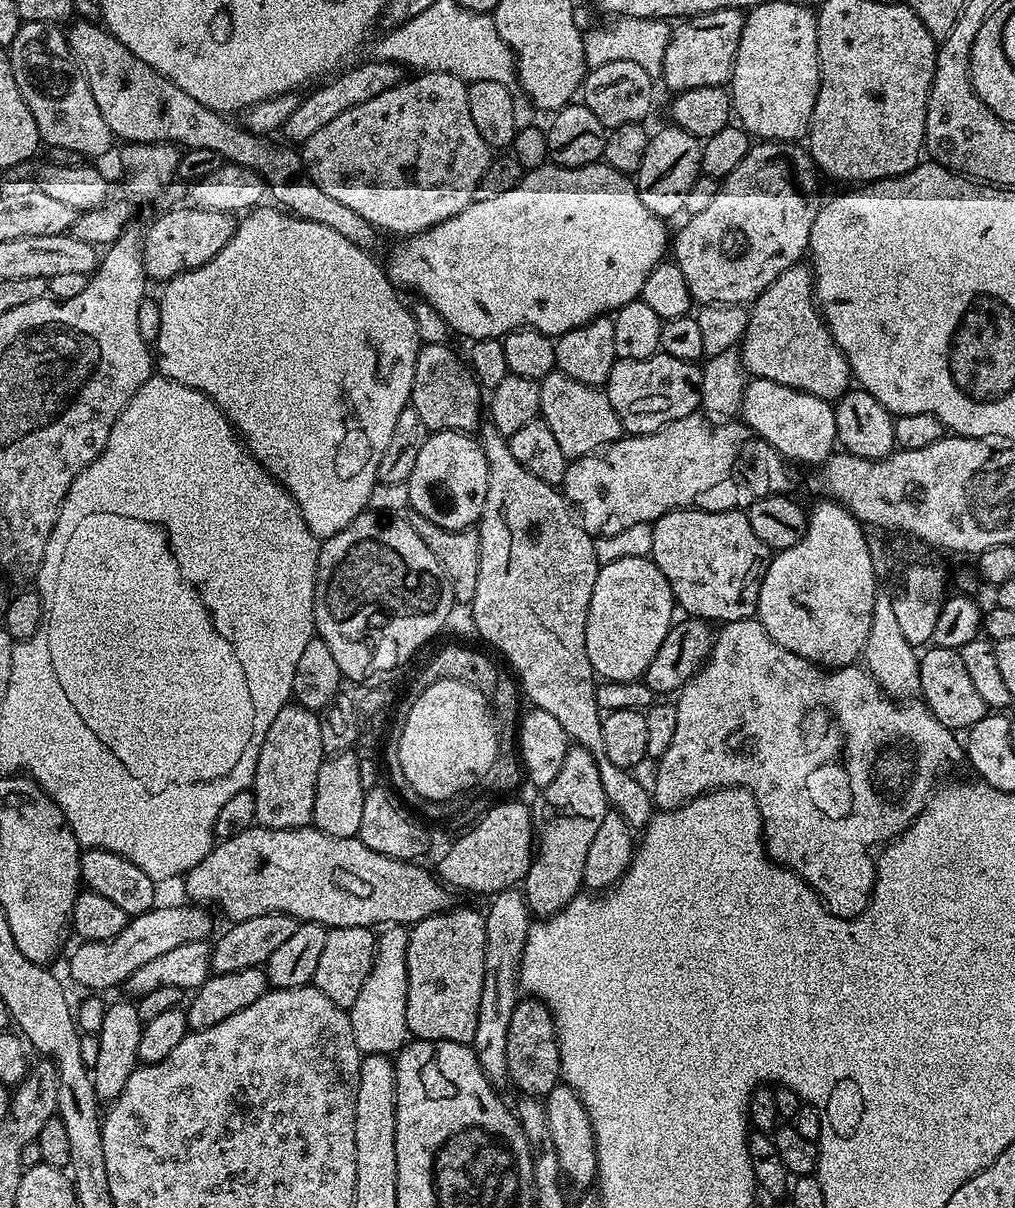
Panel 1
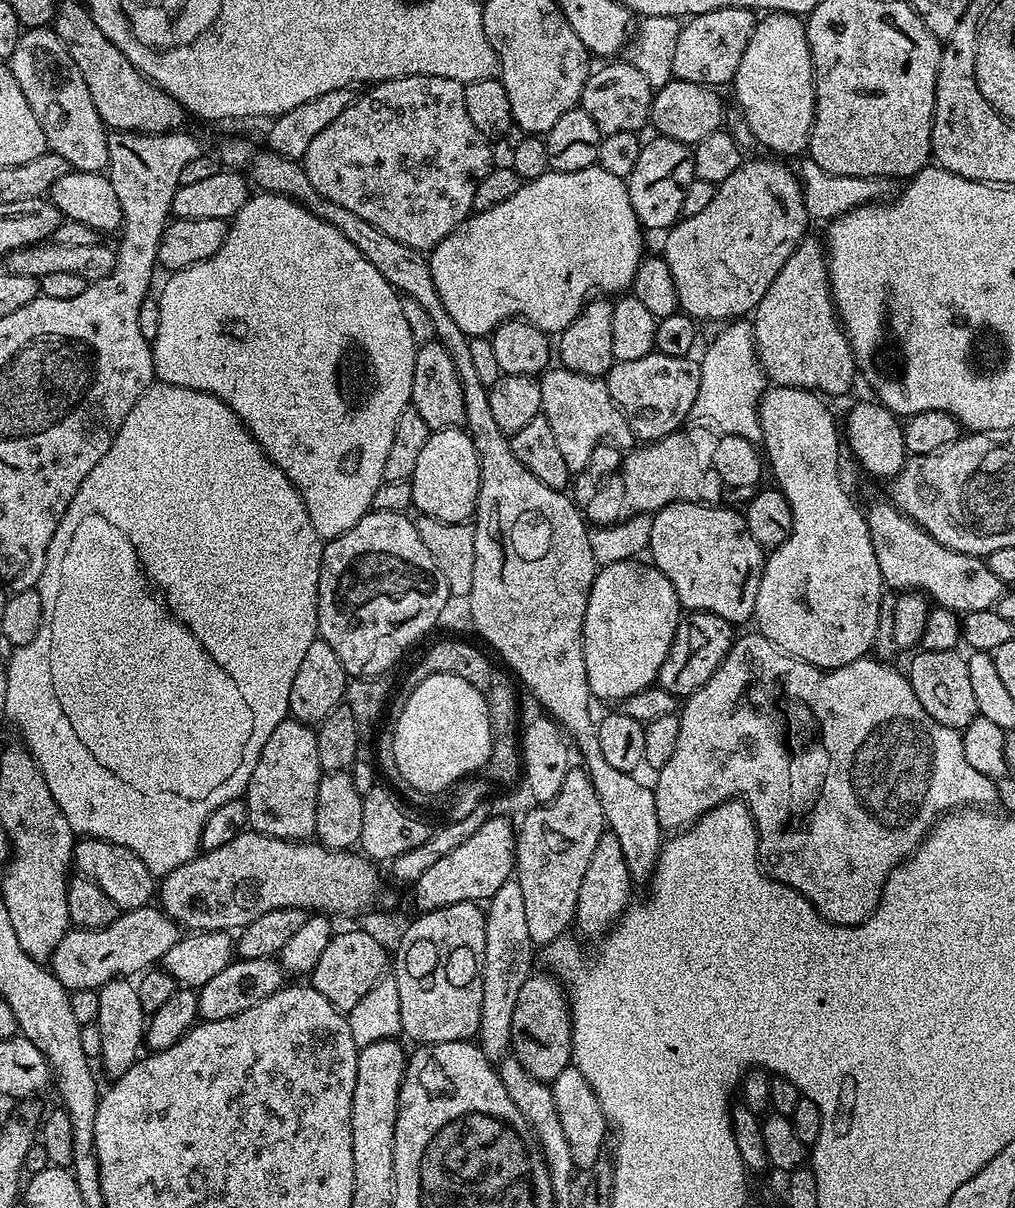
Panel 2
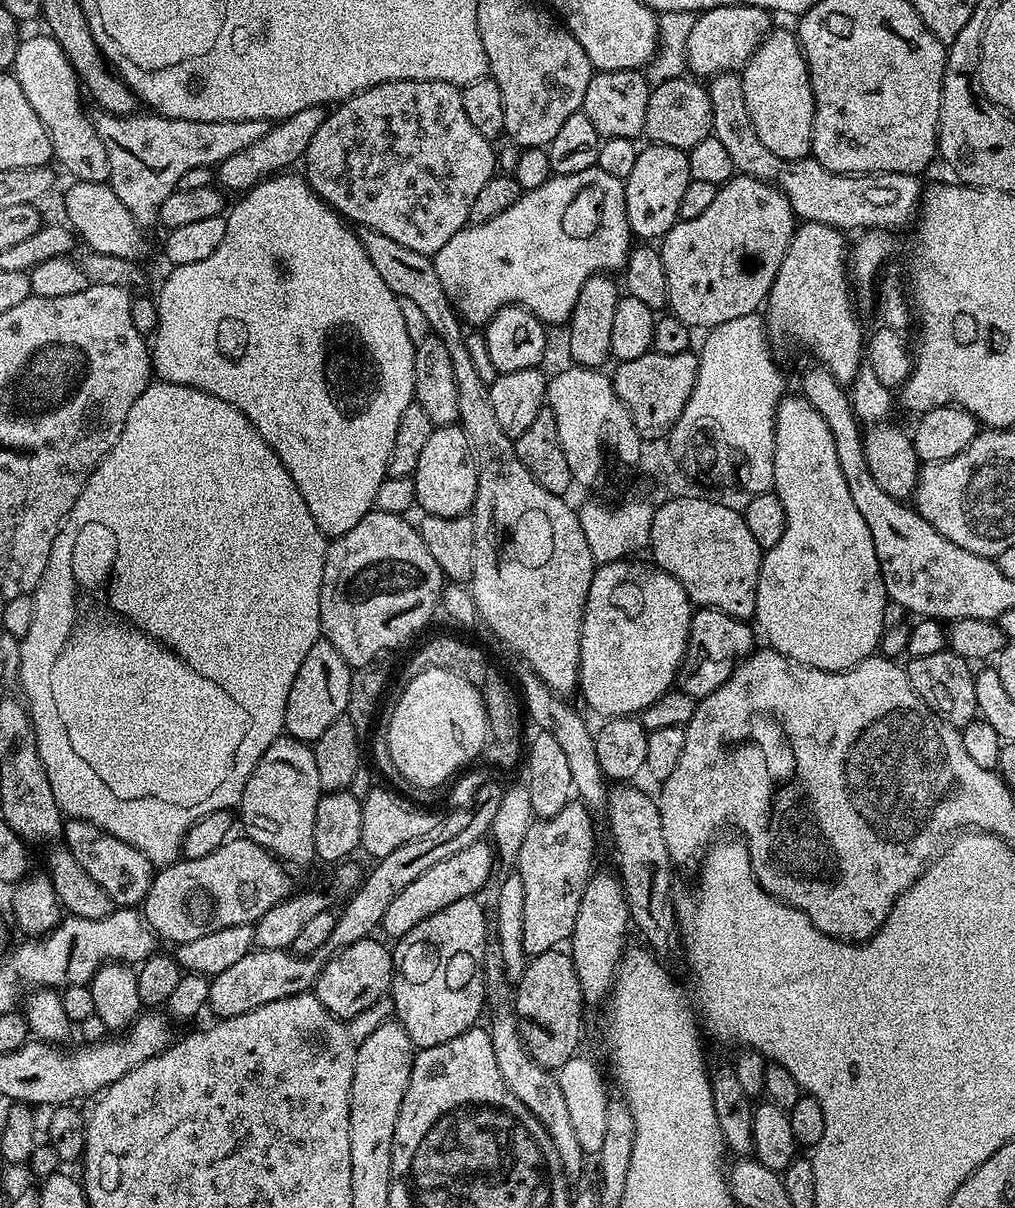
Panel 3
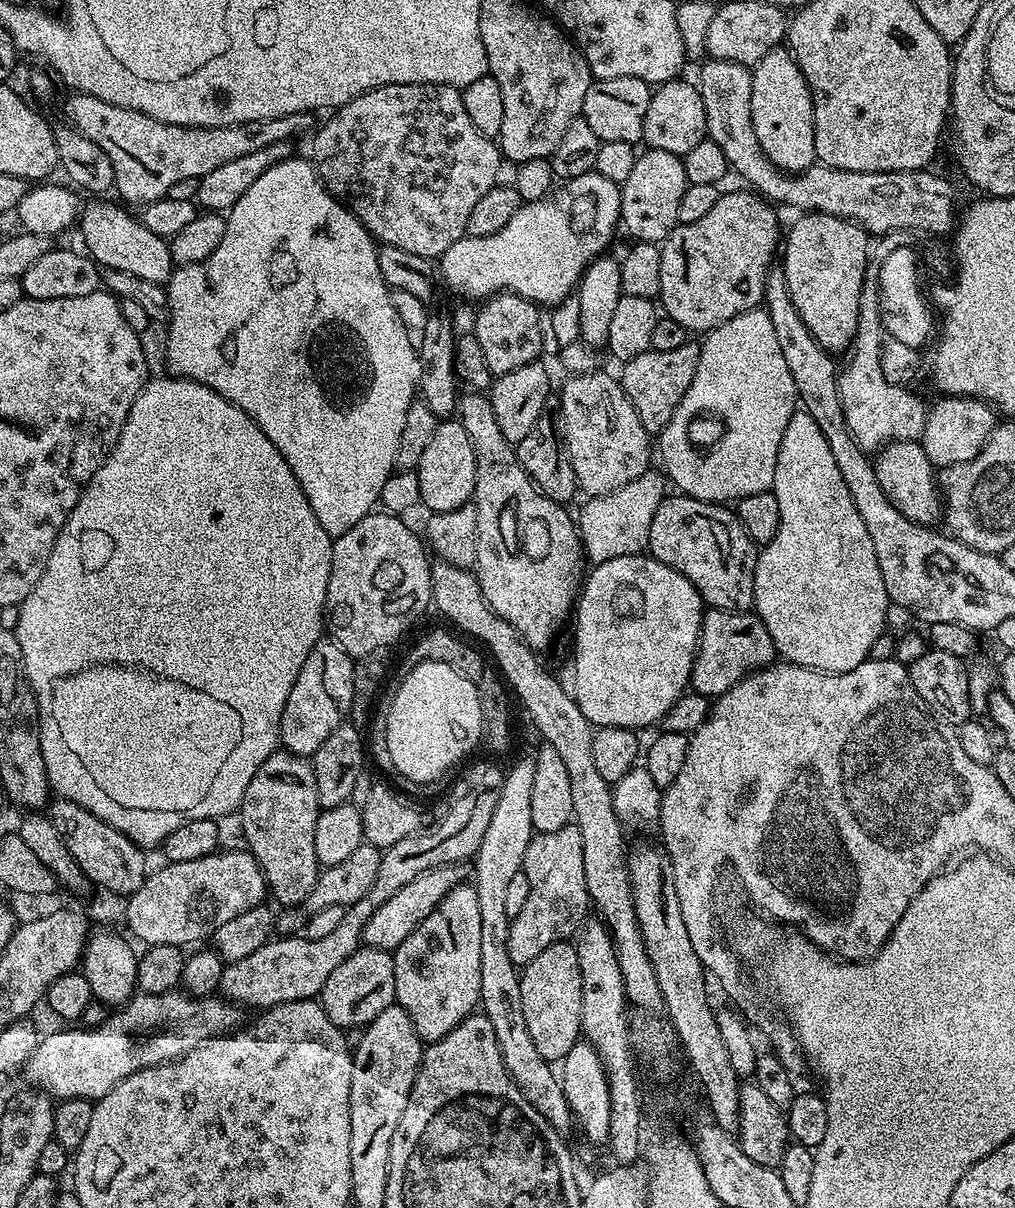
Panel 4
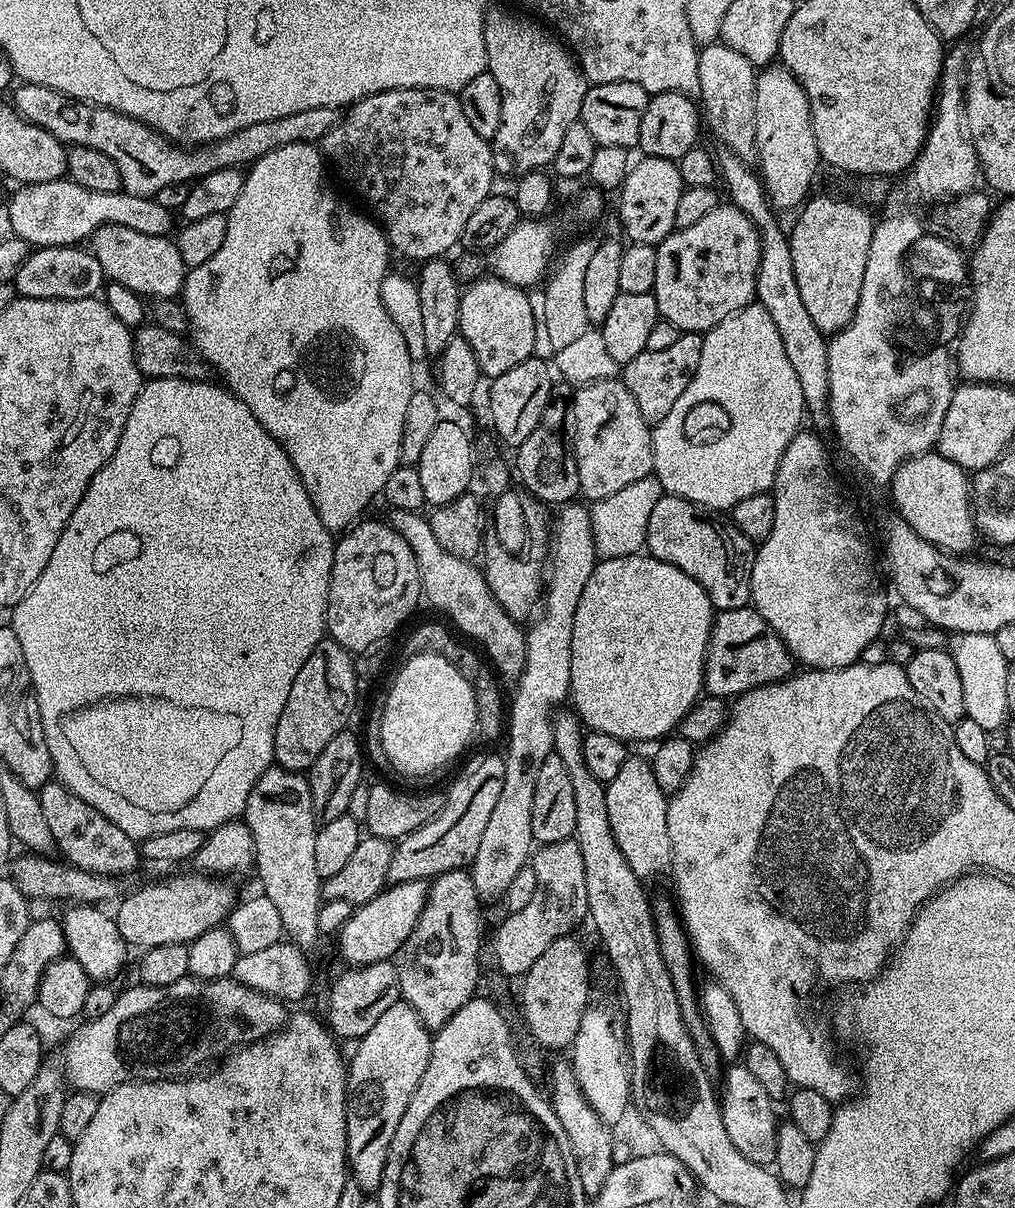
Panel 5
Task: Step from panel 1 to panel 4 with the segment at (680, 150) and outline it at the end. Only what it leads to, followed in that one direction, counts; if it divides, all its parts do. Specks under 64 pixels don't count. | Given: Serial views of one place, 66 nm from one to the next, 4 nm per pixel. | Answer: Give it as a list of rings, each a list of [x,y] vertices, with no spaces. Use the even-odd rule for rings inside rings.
[[[653,148],[641,151],[634,162],[634,171],[630,174],[630,178],[626,178],[626,182],[620,190],[620,219],[623,231],[625,228],[633,236],[631,238],[633,241],[645,244],[660,244],[667,240],[668,235],[677,225],[678,201],[688,189],[688,185],[686,170],[681,157],[666,154],[666,150],[654,150]]]

